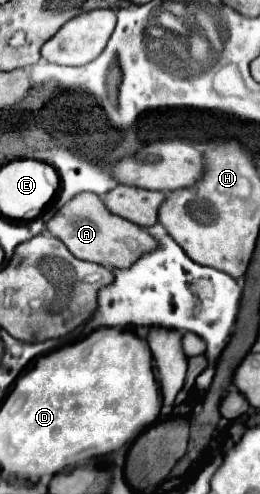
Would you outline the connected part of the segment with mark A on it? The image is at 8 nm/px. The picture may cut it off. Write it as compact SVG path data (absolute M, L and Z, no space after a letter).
M80 193L62 209L58 209L58 213L48 221L48 231L54 237L62 239L62 243L74 257L110 269L128 269L130 263L136 263L140 255L154 251L158 245L156 239L140 225L126 221L118 215L110 215L104 201L94 193Z

